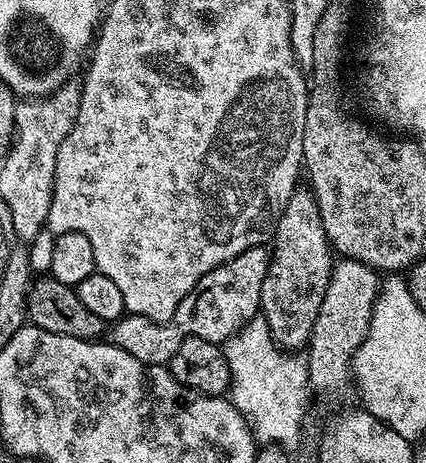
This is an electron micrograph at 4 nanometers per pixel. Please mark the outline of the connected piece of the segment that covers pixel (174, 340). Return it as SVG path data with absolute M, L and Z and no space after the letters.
M265 245L248 248L240 256L212 268L198 281L196 288L180 300L169 322L153 322L144 316L126 314L108 330L108 341L116 348L124 348L128 356L136 356L145 366L166 366L176 356L176 348L186 338L199 338L225 344L244 324L251 322L262 304L264 276L268 272L270 250Z

